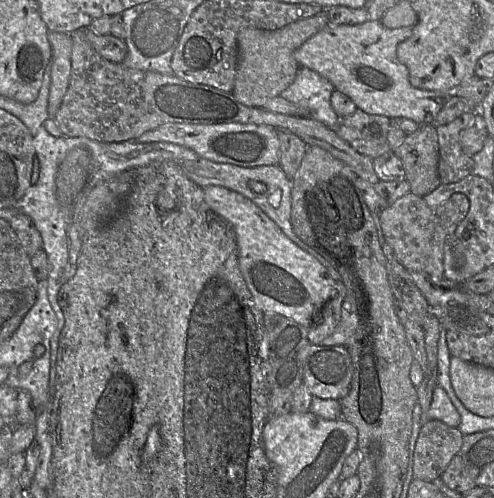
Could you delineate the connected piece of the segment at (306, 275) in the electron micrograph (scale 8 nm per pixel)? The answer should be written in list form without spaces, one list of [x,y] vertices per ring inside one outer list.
[[[207,186],[203,191],[209,208],[225,218],[233,227],[238,247],[239,269],[257,307],[263,313],[279,313],[309,328],[324,303],[334,294],[334,279],[328,270],[314,256],[289,239],[272,219],[242,194],[223,186]]]

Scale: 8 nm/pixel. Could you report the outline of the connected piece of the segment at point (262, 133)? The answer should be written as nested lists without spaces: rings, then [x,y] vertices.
[[[167,123],[141,134],[140,143],[169,142],[194,151],[199,156],[218,163],[241,167],[276,165],[280,160],[279,131],[264,124],[190,124]]]

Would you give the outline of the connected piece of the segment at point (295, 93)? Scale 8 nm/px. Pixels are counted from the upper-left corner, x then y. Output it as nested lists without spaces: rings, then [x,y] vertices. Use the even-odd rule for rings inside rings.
[[[299,67],[294,81],[279,96],[300,109],[302,115],[299,117],[309,117],[323,123],[331,129],[335,129],[340,123],[340,118],[332,108],[330,101],[334,90],[335,87],[333,84],[317,72],[309,68]]]

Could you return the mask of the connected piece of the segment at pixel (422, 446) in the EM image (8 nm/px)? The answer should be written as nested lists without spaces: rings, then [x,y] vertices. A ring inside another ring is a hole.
[[[435,419],[425,422],[413,453],[414,478],[427,482],[441,478],[453,457],[460,453],[463,437],[458,427]]]

